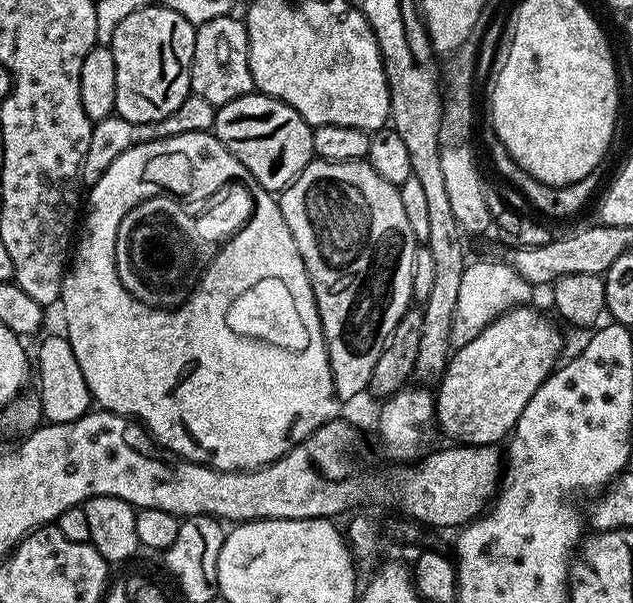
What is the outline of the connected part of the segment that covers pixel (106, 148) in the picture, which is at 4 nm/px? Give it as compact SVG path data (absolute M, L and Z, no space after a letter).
M190 95L180 104L180 108L172 116L166 117L162 121L136 124L134 121L124 120L117 114L110 115L103 121L93 125L88 152L82 162L81 181L92 184L96 180L100 180L100 176L104 176L104 172L116 160L116 156L120 156L128 148L141 144L138 138L145 138L147 142L154 142L156 139L171 138L174 135L182 135L184 132L208 132L214 127L216 114L216 108L208 104L203 97Z

